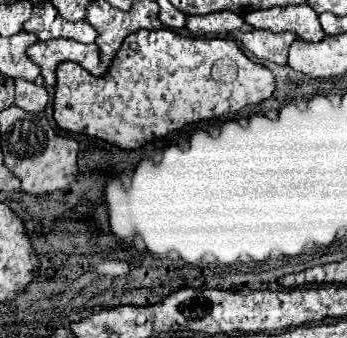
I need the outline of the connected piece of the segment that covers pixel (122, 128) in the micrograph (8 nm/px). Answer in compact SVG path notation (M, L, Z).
M168 28L141 29L124 40L108 72L100 78L94 78L76 62L58 64L54 90L54 120L58 128L96 136L126 150L136 150L142 144L164 138L168 132L180 130L186 124L238 112L244 106L270 98L274 92L274 76L266 66L248 60L234 40L192 38Z

